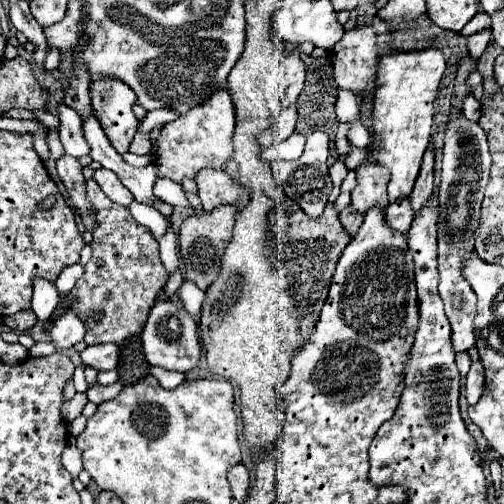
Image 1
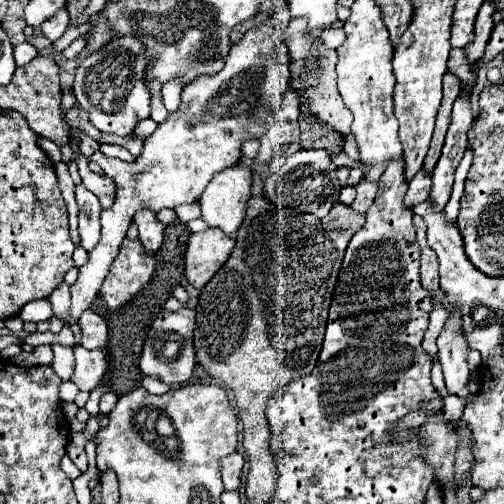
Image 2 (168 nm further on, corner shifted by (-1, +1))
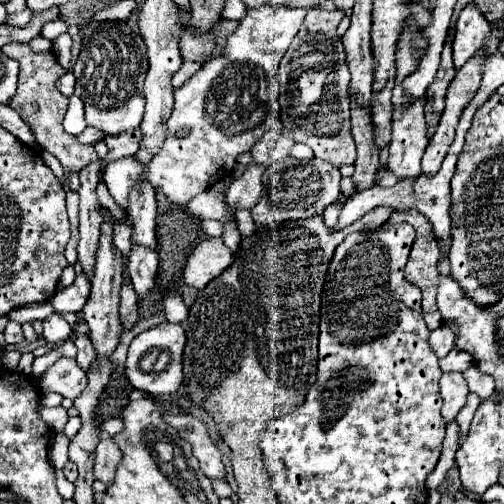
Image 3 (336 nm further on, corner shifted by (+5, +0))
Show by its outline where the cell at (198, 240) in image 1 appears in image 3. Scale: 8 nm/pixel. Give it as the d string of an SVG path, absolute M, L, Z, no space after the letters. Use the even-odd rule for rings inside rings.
M222 239L202 241L188 257L184 267L184 283L194 289L204 289L216 275L232 265L232 259L232 251L222 243Z

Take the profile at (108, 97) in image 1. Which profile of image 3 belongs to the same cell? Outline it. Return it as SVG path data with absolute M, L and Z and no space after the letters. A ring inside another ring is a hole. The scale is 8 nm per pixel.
M90 21L82 27L82 51L76 59L76 65L72 69L72 73L76 75L76 95L84 101L84 109L86 109L86 123L104 131L106 135L118 135L122 131L130 131L130 129L138 129L140 127L140 121L144 117L144 95L140 93L140 89L144 89L144 77L146 77L146 71L148 71L148 55L146 55L146 49L144 49L144 39L140 35L136 35L130 25L126 21Z

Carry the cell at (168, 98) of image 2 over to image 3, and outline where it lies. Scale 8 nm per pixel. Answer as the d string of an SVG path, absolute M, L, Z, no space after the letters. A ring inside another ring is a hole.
M184 61L182 67L174 73L172 85L174 85L174 87L180 87L180 85L182 85L186 79L190 79L200 67L202 67L202 63L198 63L198 61Z

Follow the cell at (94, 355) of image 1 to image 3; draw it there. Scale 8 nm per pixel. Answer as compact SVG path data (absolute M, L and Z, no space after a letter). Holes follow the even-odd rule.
M60 357L42 377L40 387L44 393L54 391L62 397L76 399L86 387L86 373L76 365L76 359Z

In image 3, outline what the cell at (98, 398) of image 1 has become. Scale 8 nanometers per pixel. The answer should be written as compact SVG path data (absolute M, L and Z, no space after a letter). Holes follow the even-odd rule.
M110 419L110 421L104 421L102 425L102 431L108 435L108 437L116 437L122 433L122 419Z

